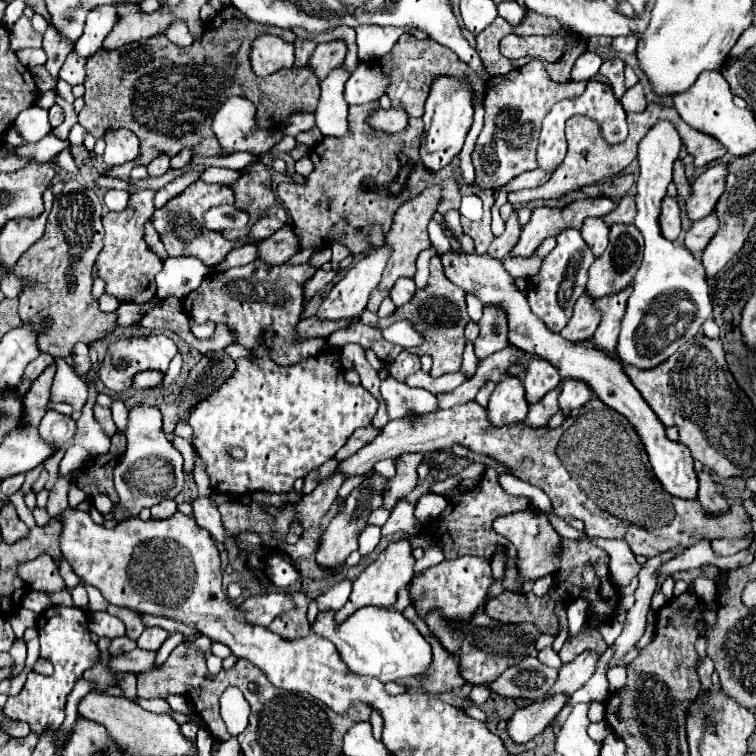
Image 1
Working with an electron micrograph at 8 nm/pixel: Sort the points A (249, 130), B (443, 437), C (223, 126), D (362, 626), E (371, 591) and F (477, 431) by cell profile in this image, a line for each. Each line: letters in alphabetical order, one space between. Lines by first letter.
A C
B F
D
E

